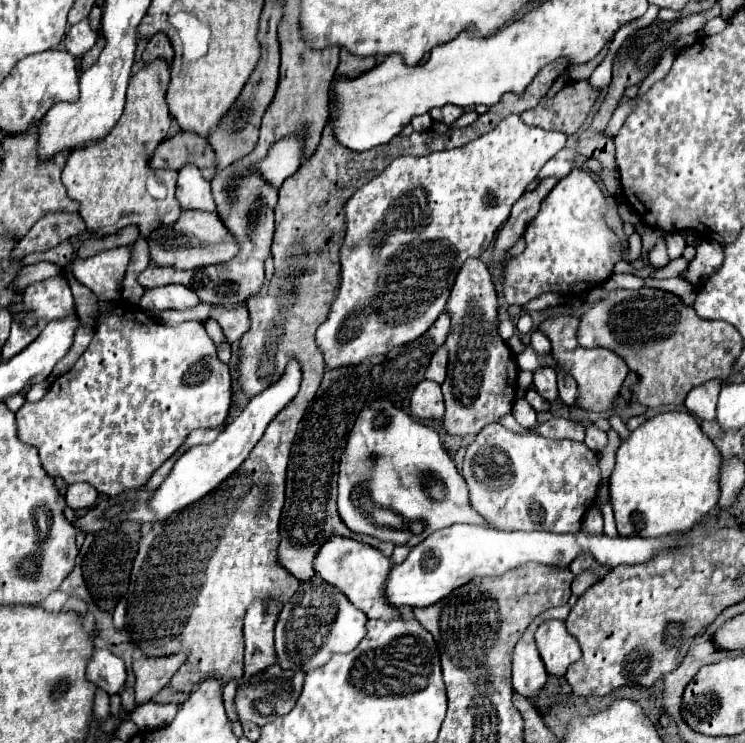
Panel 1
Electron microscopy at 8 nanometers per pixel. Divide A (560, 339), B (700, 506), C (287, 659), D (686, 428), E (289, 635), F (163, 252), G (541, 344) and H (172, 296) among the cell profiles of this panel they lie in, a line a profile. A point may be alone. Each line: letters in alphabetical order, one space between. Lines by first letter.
A
B D
C E
F
G
H

